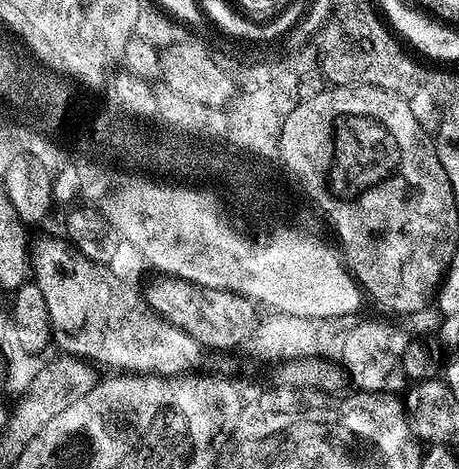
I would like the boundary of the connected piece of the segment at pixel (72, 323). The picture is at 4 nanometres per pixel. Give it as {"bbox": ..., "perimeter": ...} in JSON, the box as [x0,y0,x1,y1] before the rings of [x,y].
{"bbox":[34,247,208,377],"perimeter":[[[58,247],[48,248],[46,257],[37,261],[34,280],[45,296],[47,310],[50,311],[53,344],[57,344],[63,354],[122,375],[175,377],[203,370],[200,368],[208,356],[205,346],[161,317],[147,298],[114,270],[113,266],[94,263],[88,257]]]}

